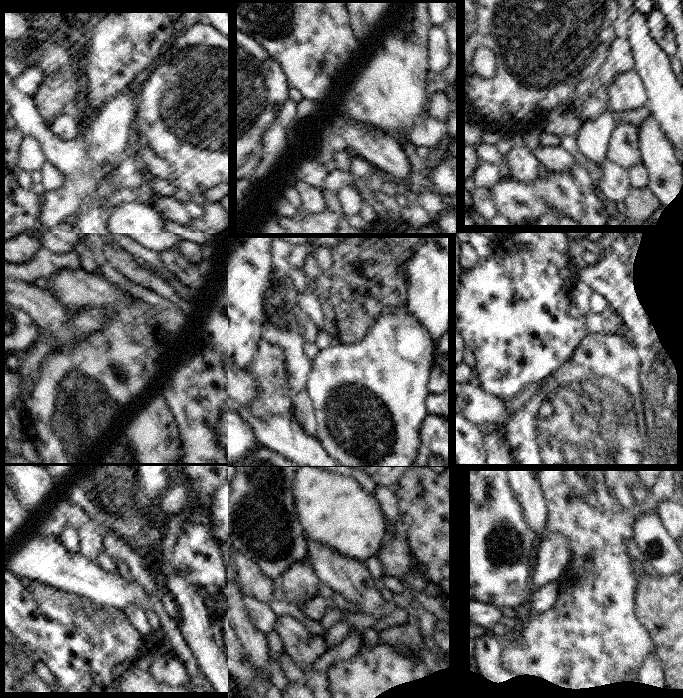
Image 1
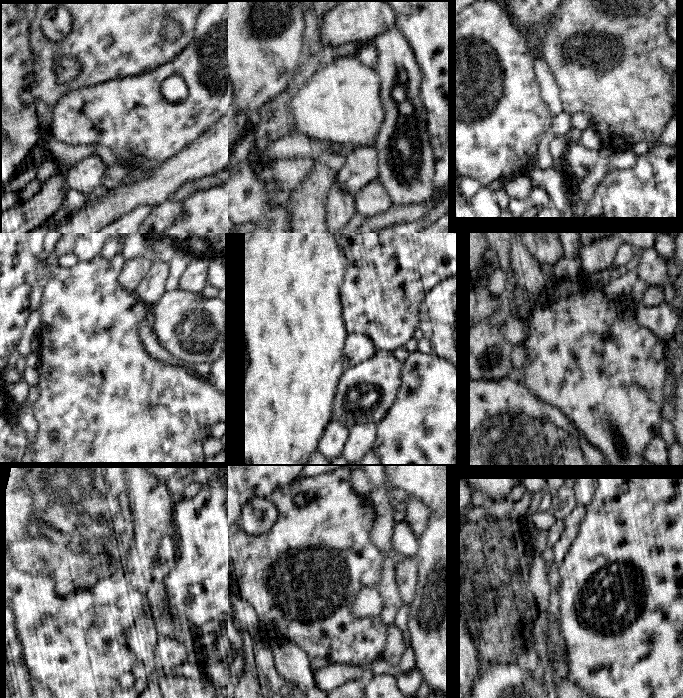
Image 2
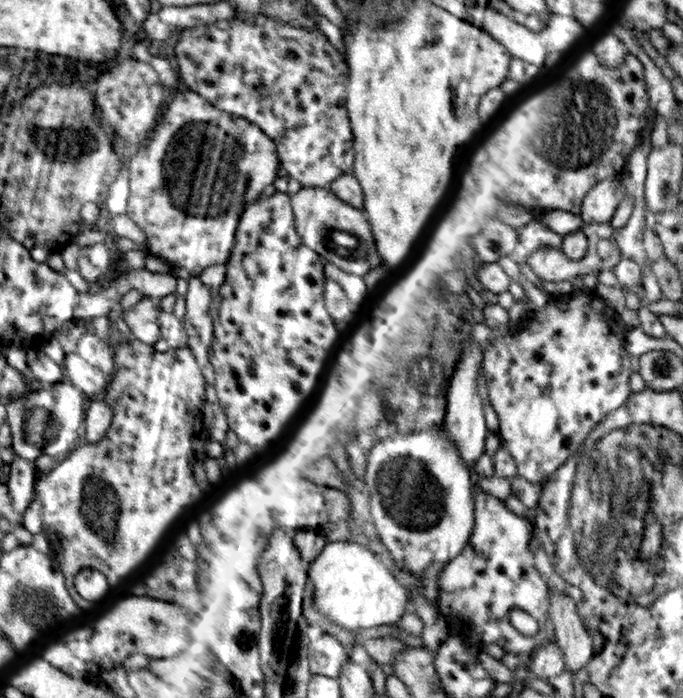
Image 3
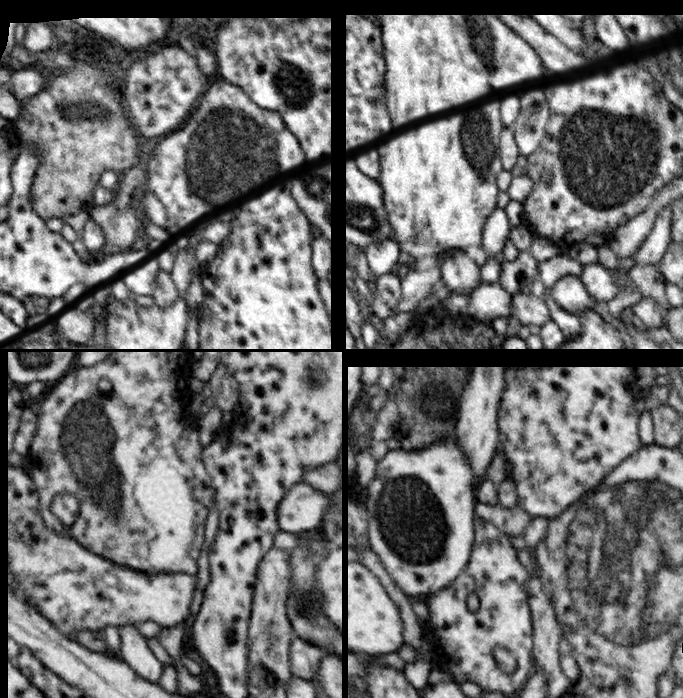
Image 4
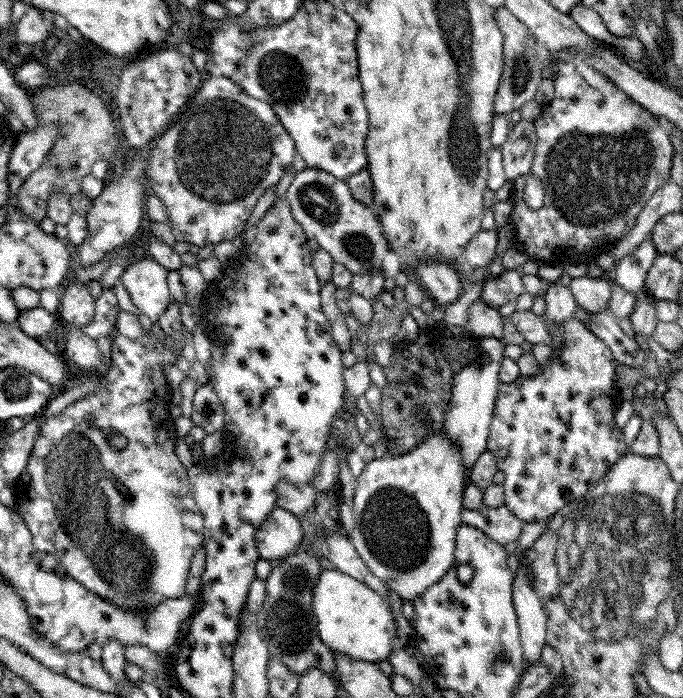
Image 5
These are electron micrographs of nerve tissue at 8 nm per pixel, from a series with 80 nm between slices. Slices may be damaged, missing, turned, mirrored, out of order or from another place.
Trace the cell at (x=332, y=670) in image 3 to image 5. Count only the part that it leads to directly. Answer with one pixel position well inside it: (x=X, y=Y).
(x=283, y=684)

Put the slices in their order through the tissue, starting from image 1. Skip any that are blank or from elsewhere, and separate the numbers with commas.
1, 5, 4, 3, 2

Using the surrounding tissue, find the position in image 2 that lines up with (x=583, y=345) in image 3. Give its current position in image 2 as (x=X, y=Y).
(x=568, y=331)

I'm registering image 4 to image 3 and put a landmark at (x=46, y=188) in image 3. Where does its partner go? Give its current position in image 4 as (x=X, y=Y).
(x=68, y=156)

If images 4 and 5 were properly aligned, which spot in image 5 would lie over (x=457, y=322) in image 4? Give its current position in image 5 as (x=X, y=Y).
(x=447, y=341)

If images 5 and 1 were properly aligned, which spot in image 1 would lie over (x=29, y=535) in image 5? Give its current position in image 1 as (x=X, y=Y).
(x=45, y=476)

